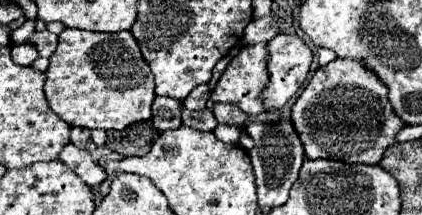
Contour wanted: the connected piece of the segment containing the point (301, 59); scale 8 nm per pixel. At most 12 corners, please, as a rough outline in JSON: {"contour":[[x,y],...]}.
{"contour":[[297,34],[267,42],[265,112],[303,86],[313,52]]}

